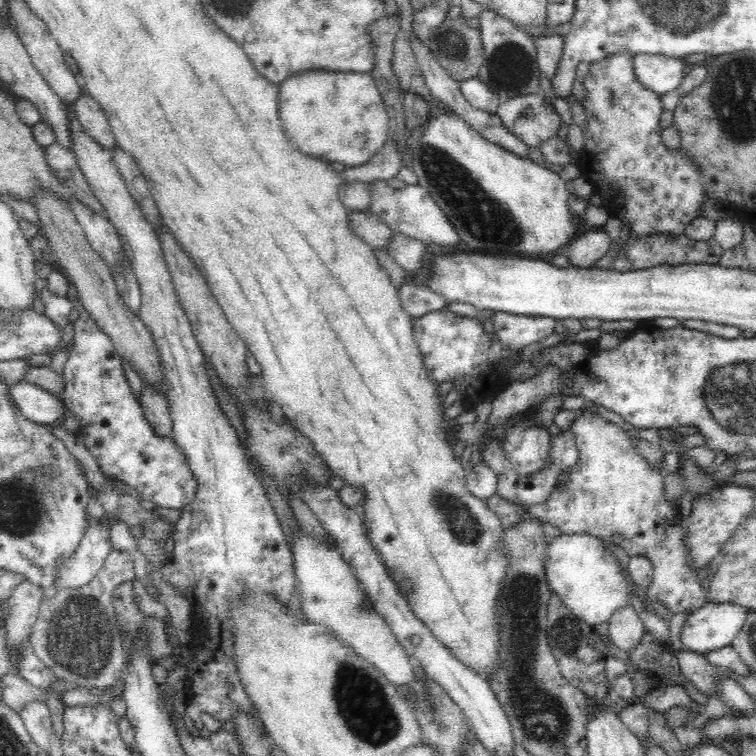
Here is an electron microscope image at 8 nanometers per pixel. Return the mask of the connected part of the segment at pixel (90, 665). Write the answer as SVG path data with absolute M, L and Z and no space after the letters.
M112 549L98 574L84 586L77 589L62 589L52 598L44 598L38 609L38 616L30 634L29 643L35 655L52 672L53 680L63 679L72 682L75 687L87 690L110 690L125 669L124 648L121 632L116 624L113 607L113 592L119 584L133 581L134 565L130 554L123 550Z

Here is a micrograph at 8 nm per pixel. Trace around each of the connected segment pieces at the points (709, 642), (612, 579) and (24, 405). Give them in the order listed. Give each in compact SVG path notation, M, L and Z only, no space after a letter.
M707 602L693 610L680 630L685 650L700 654L728 646L745 623L747 608L738 604Z
M561 533L560 536L548 537L545 550L545 577L550 590L560 597L560 600L584 623L591 625L608 622L614 611L630 604L626 575L620 568L616 556L604 547L600 538L588 533Z
M17 382L8 386L7 393L28 420L41 425L62 425L62 420L69 413L62 400L36 384Z

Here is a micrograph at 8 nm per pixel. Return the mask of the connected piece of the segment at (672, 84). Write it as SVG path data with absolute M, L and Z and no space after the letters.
M635 53L634 73L644 87L663 95L680 86L686 64L685 60L674 57Z

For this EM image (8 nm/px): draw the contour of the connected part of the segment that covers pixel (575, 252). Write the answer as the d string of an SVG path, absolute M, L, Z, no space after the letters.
M605 230L586 231L578 236L572 244L566 246L564 255L570 266L589 269L602 259L610 249L611 238Z

